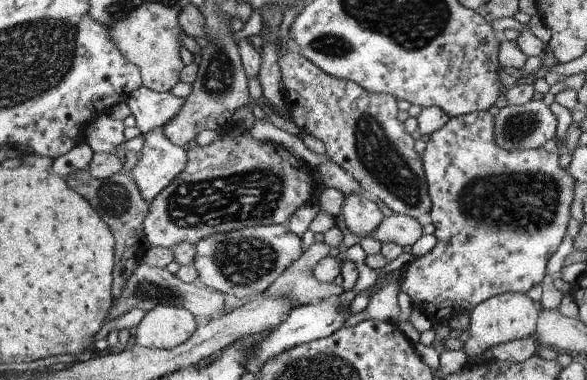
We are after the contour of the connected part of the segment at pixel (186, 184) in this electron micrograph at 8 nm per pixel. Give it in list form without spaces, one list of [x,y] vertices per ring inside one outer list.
[[[229,121],[219,132],[218,138],[207,146],[189,145],[185,151],[184,169],[150,200],[142,222],[148,246],[168,249],[180,241],[194,246],[212,233],[226,233],[250,226],[286,225],[296,209],[312,201],[317,202],[320,191],[315,182],[315,167],[310,168],[303,161],[298,161],[280,144],[253,139],[248,128],[236,121]]]

